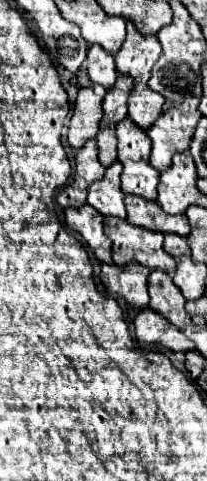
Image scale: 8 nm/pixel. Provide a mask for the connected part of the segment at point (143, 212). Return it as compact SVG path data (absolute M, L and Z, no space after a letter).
M126 197L126 221L136 227L144 227L150 231L160 233L176 233L180 237L186 237L190 233L190 225L186 215L168 215L160 209L156 201L144 201L140 197Z

